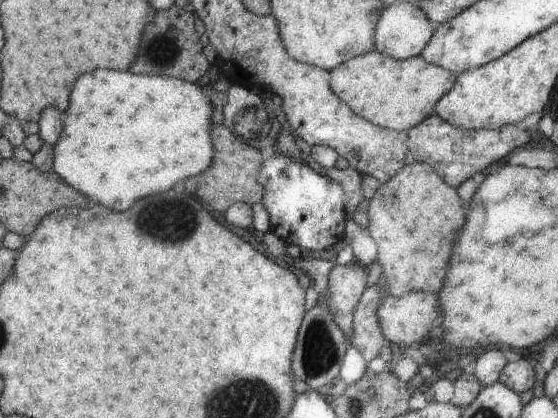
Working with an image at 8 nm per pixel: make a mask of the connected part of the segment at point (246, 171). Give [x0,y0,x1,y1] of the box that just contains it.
[182,124,267,211]

